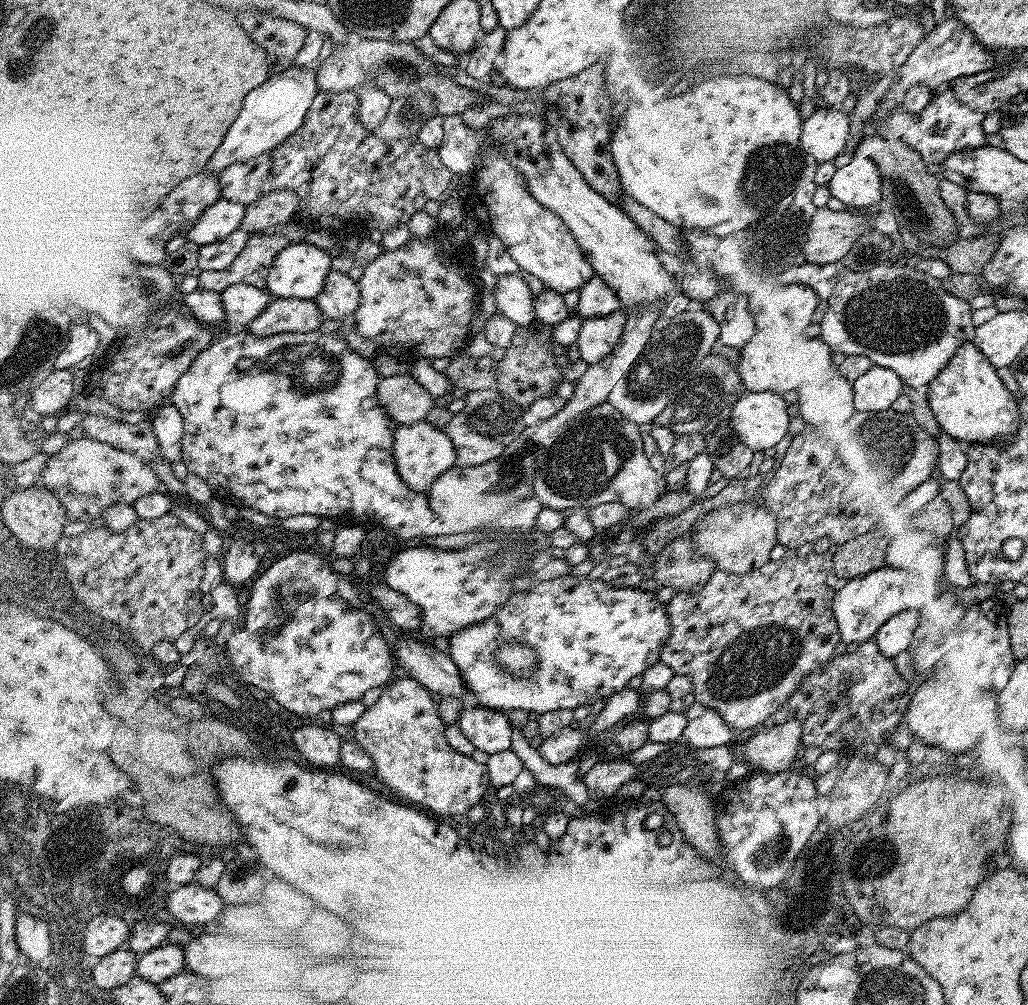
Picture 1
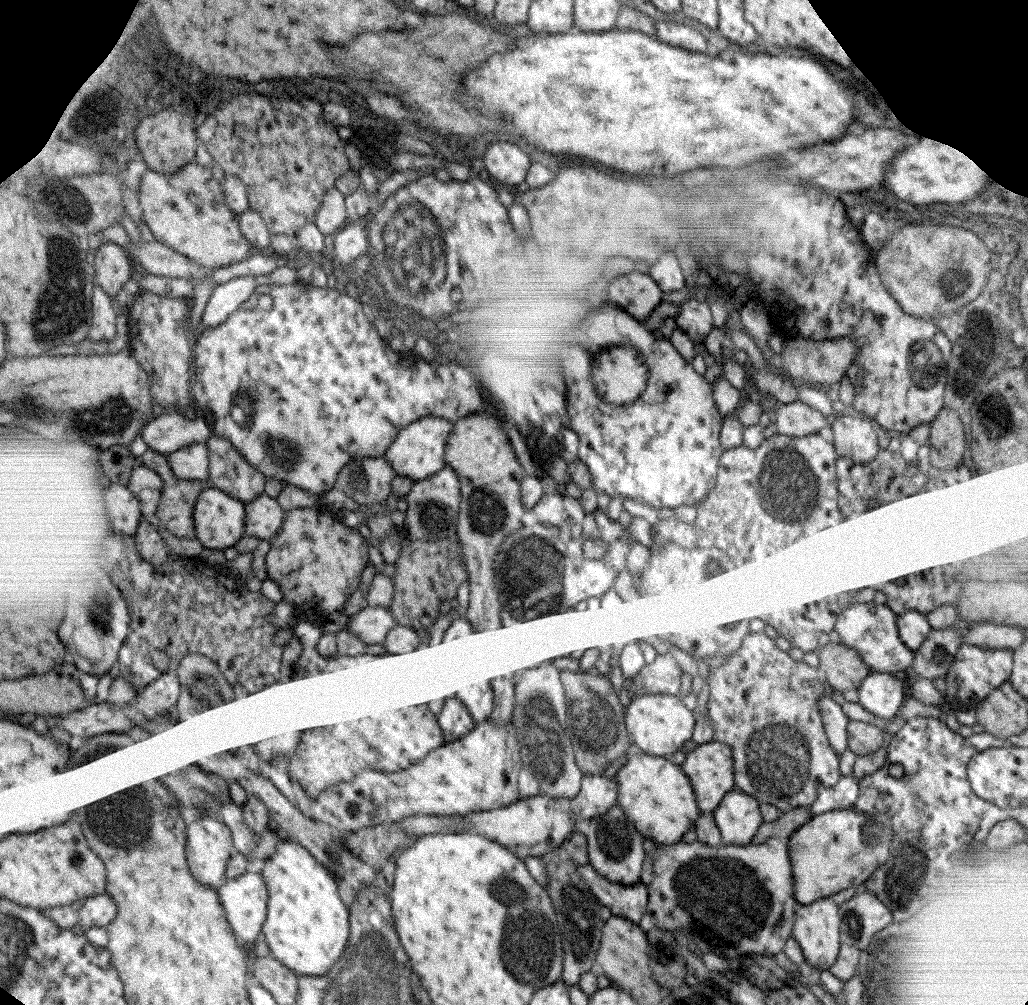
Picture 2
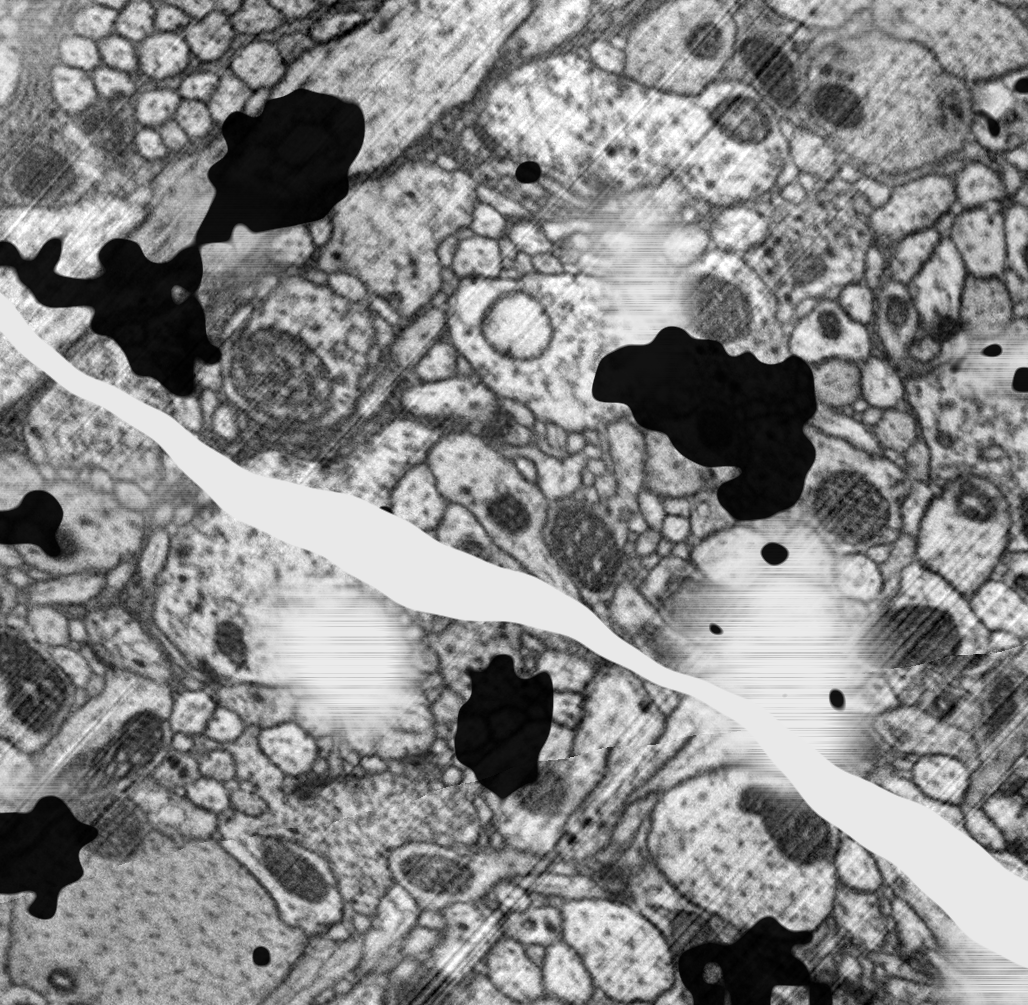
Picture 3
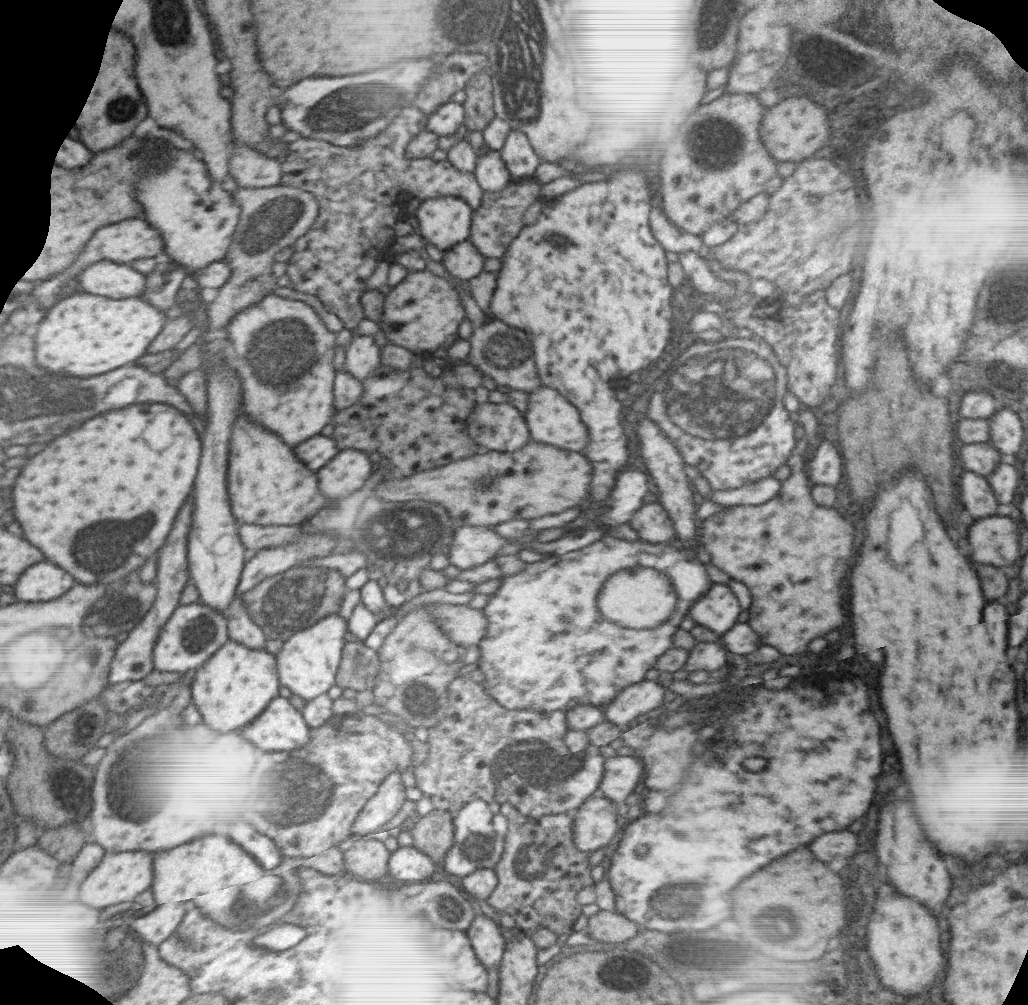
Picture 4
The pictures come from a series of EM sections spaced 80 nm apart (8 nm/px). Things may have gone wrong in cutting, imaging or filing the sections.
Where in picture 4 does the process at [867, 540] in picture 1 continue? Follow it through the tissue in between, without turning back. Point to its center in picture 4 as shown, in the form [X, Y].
[434, 835]

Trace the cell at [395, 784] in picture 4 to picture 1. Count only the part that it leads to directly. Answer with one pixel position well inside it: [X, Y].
[924, 492]

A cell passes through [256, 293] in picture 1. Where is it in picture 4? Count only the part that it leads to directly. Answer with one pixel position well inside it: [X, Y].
[492, 172]

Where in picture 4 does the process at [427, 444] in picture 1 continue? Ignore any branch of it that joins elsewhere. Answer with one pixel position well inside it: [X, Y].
[552, 418]

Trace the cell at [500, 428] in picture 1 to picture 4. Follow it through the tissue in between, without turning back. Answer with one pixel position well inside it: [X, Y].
[503, 428]

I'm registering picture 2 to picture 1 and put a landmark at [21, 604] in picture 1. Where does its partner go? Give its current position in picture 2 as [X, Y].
[196, 68]

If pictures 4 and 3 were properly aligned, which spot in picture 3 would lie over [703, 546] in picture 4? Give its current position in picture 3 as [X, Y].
[433, 307]

